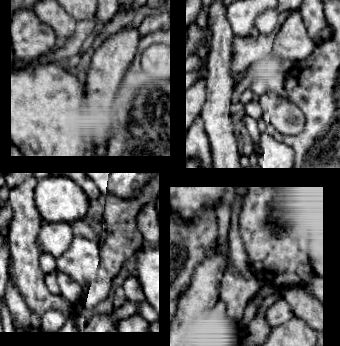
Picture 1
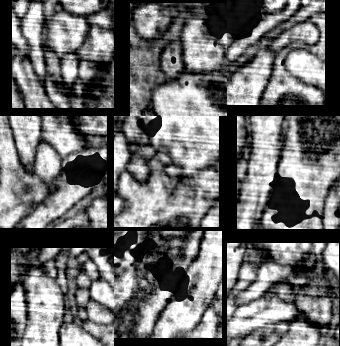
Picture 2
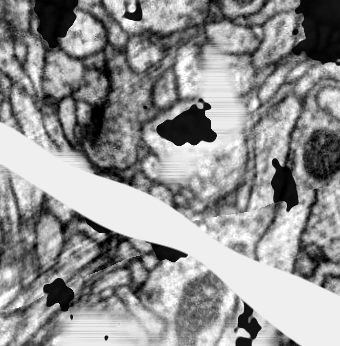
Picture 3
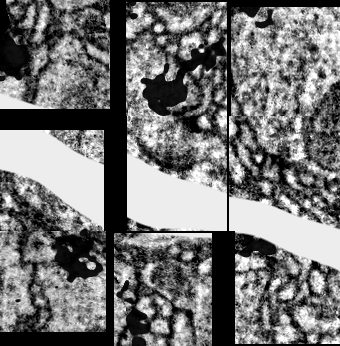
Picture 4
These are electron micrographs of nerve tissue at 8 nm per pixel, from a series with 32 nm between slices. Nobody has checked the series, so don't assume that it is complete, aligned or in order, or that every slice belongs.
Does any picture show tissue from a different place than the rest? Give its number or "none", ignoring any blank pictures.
4

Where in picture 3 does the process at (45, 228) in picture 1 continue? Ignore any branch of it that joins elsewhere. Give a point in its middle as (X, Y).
(63, 75)

